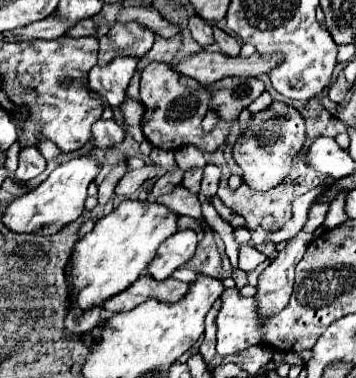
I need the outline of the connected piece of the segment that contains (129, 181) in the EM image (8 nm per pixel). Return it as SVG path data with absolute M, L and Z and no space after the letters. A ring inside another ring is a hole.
M143 167L143 169L137 169L137 171L129 171L117 183L117 191L115 193L117 195L131 195L131 193L135 193L143 185L143 181L147 181L147 179L151 179L155 175L157 175L155 167Z

